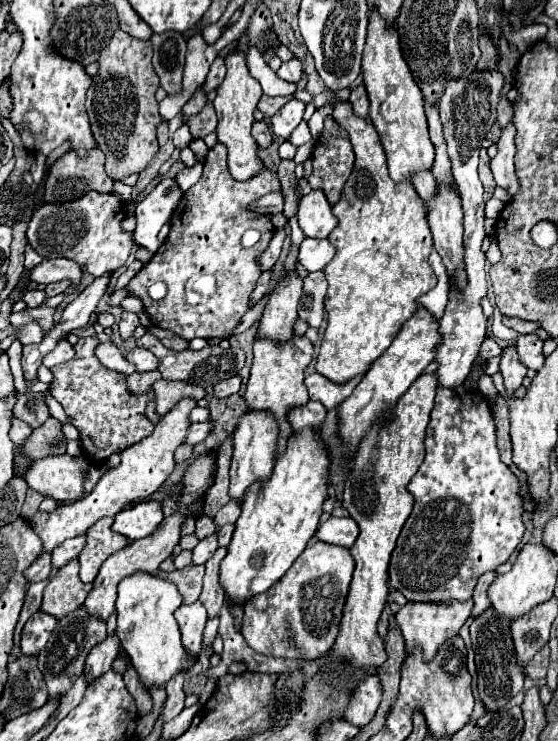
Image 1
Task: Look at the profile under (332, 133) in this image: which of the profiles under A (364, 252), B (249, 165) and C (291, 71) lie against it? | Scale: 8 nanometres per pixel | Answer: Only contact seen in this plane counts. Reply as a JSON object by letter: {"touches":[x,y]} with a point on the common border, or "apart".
{"A":{"touches":[349,175]},"B":"apart","C":"apart"}

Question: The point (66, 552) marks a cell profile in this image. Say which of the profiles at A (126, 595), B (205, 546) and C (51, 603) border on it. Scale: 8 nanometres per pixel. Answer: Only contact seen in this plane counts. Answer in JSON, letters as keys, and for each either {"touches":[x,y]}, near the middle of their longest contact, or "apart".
{"A":"apart","B":"apart","C":{"touches":[67,562]}}

